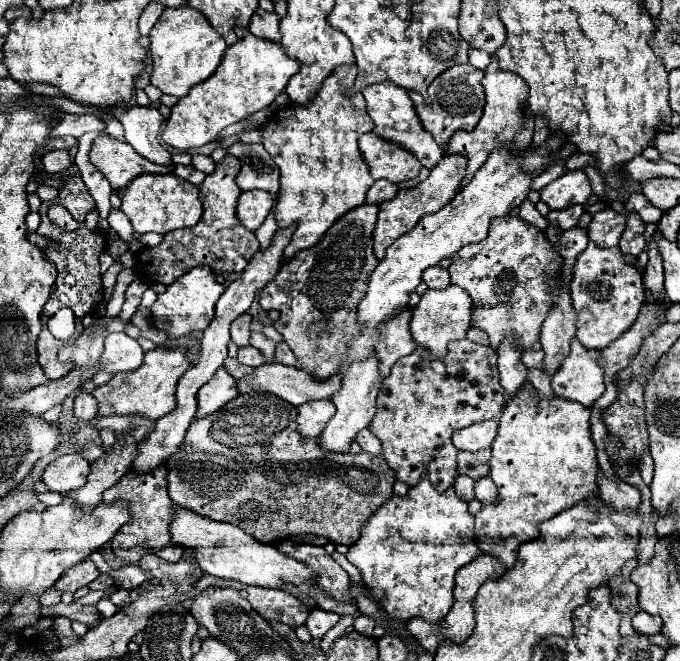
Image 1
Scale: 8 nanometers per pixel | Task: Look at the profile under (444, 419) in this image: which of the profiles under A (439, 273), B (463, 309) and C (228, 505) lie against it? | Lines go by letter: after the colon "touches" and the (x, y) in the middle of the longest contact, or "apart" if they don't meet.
A: apart
B: touches (446, 352)
C: touches (389, 466)

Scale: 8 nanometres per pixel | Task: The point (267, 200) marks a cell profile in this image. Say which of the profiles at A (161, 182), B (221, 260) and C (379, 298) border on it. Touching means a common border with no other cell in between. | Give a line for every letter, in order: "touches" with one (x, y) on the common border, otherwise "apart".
A: apart
B: touches (238, 218)
C: apart

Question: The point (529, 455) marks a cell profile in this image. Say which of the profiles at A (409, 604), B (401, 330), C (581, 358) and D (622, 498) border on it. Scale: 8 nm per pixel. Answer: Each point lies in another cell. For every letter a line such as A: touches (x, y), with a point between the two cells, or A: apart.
A: touches (474, 535)
B: apart
C: touches (573, 401)
D: touches (598, 485)

